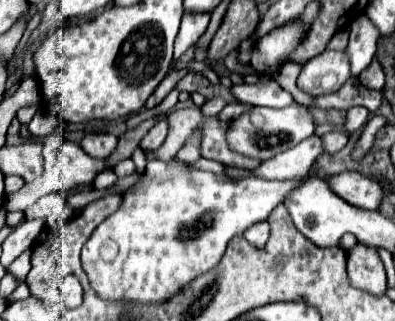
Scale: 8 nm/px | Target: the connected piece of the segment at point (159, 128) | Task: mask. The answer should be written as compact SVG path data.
M158 120L158 122L150 128L150 132L142 138L140 148L142 148L142 150L154 150L156 146L160 146L160 144L164 142L166 134L168 134L168 124L166 124L166 120Z

